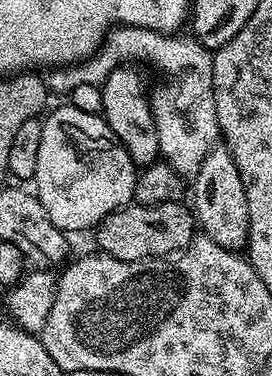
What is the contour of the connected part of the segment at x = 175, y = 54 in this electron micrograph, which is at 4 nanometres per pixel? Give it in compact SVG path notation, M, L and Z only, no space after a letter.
M136 25L114 27L105 35L105 41L100 49L89 58L75 65L57 67L48 74L47 84L54 94L67 95L75 87L83 83L102 86L107 78L121 65L140 63L142 66L154 65L165 78L157 90L152 90L149 105L153 109L155 119L155 131L159 135L160 156L168 161L169 165L182 177L192 178L199 171L203 159L215 148L219 141L217 128L217 116L215 115L215 95L213 94L213 53L204 49L192 36L174 35L172 33L160 33L154 29L138 29Z

